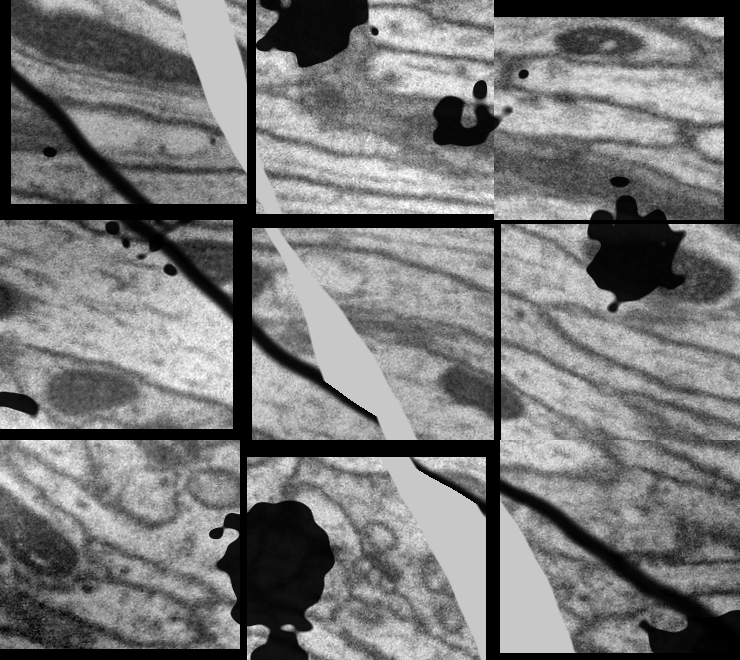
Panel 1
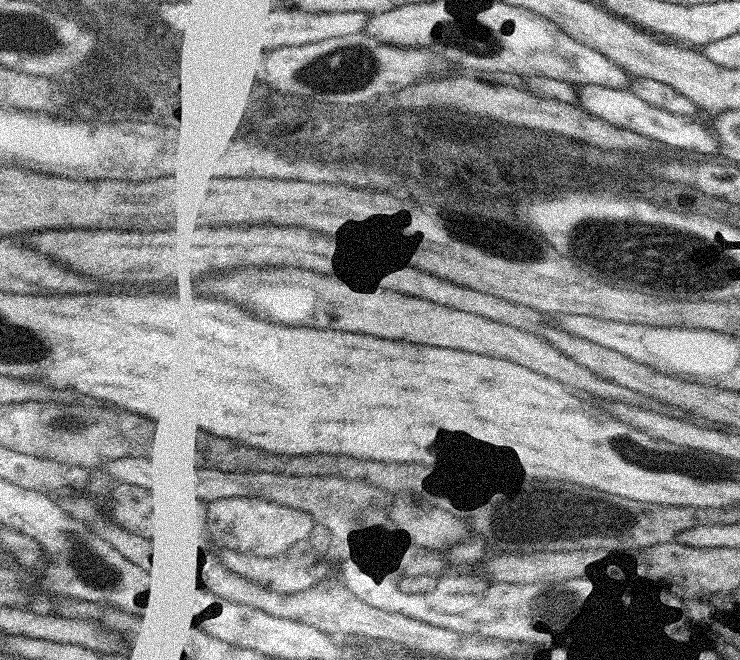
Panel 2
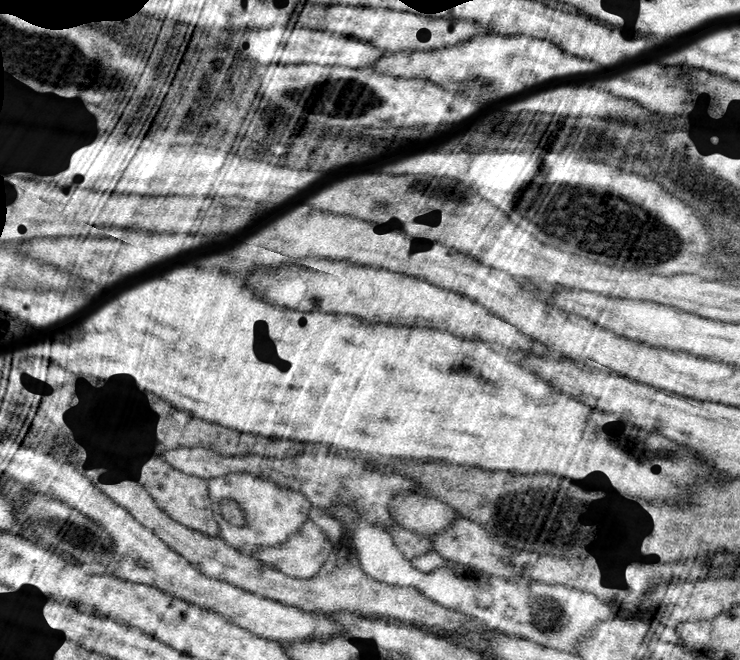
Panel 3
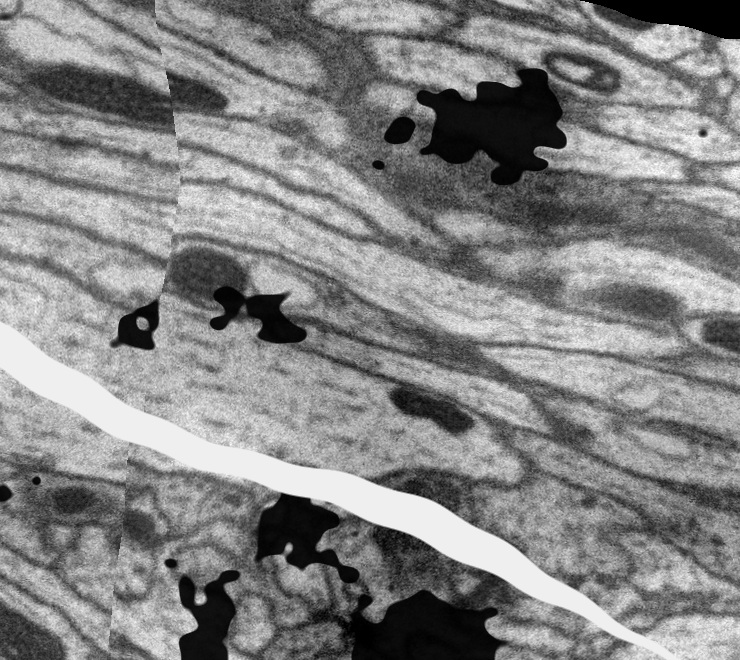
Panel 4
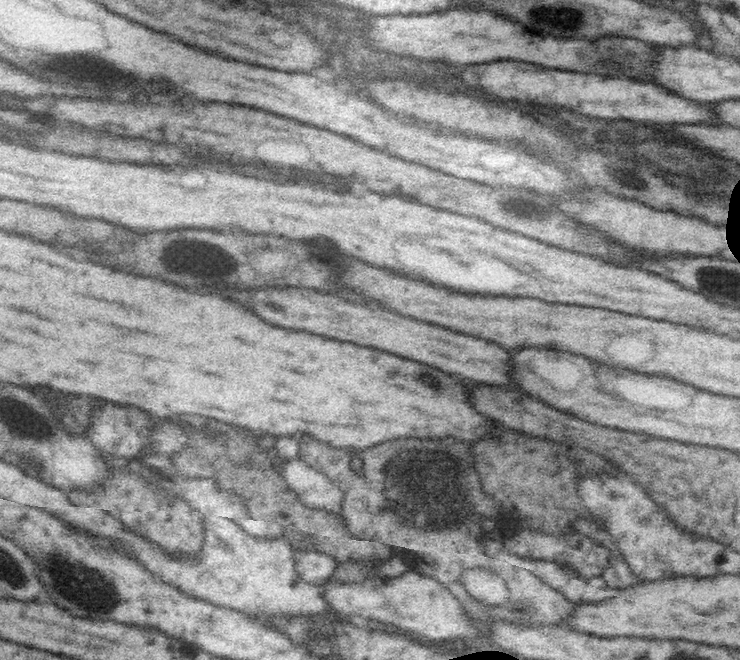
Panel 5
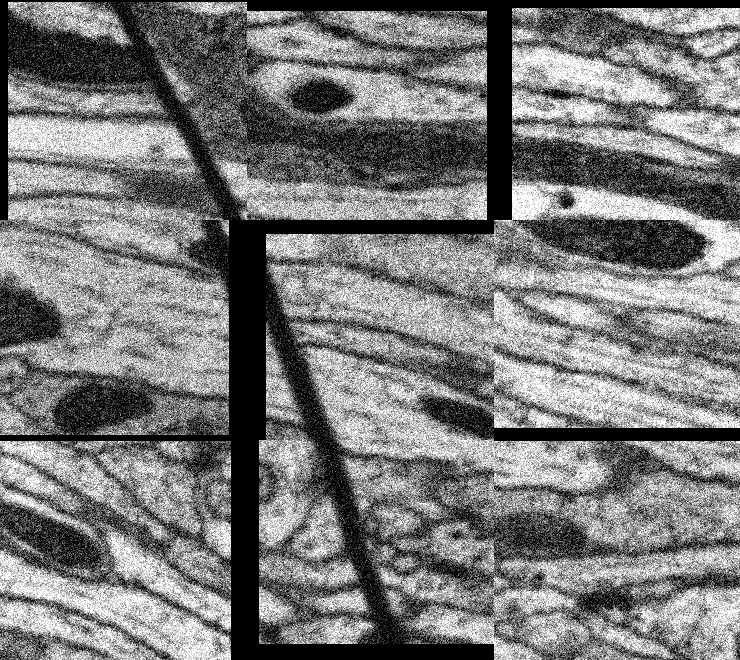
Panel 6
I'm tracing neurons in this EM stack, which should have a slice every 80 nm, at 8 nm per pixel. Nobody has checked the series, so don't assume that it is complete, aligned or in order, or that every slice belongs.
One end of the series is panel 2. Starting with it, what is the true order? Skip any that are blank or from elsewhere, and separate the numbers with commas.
2, 3, 6, 1, 4, 5

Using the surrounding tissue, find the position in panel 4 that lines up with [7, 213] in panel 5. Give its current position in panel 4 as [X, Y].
[36, 238]

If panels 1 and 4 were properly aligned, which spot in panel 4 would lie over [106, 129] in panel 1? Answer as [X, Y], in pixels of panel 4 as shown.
[106, 165]

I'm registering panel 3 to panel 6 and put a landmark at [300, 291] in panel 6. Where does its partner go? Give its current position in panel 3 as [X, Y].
[284, 233]

